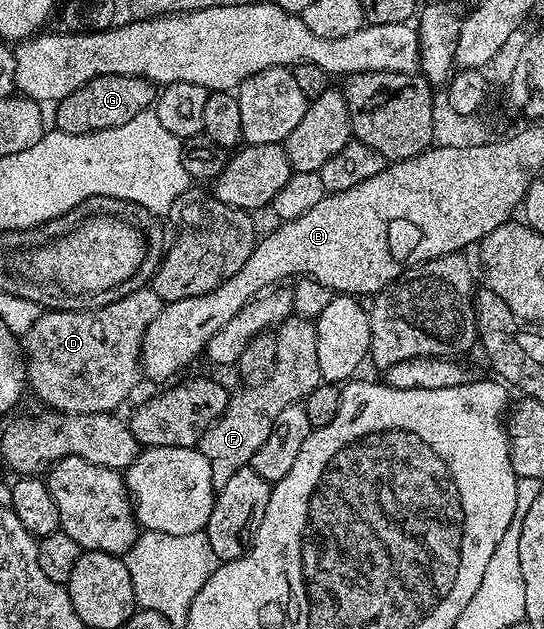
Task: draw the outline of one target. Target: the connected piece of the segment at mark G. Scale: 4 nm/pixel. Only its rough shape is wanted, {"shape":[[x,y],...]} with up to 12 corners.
{"shape":[[100,75],[57,102],[59,133],[120,127],[151,108],[153,81]]}

